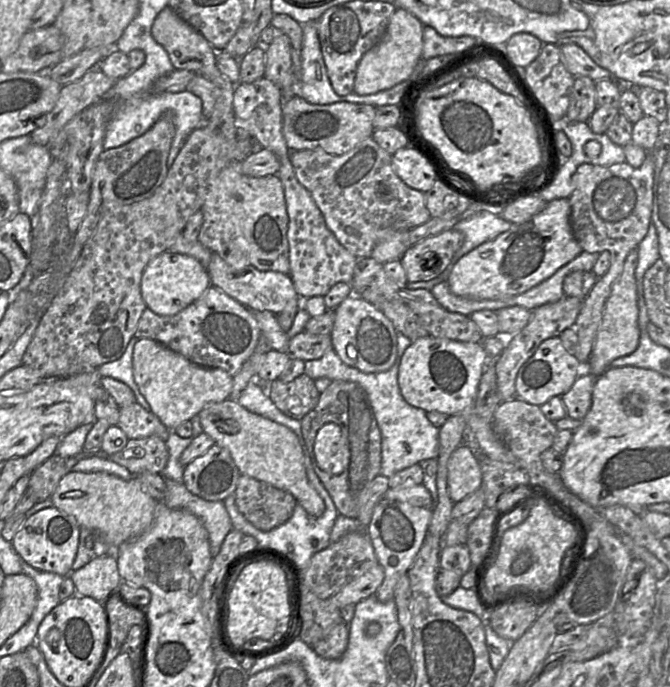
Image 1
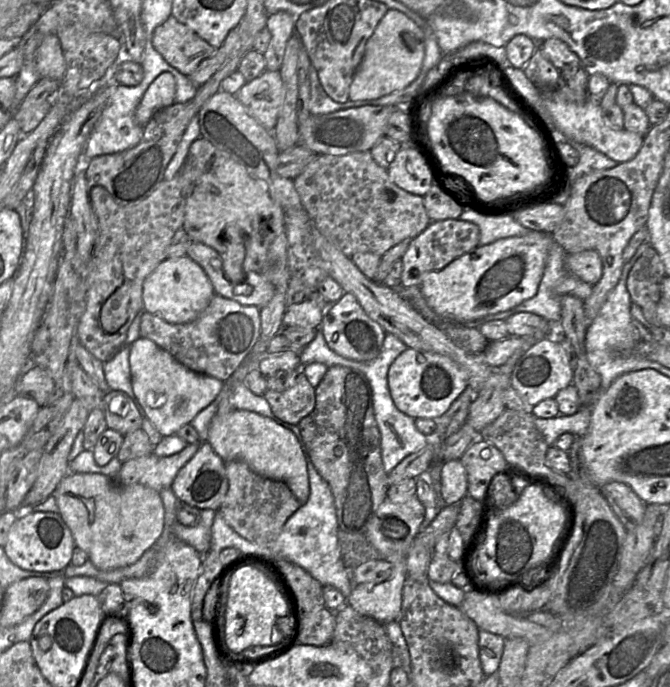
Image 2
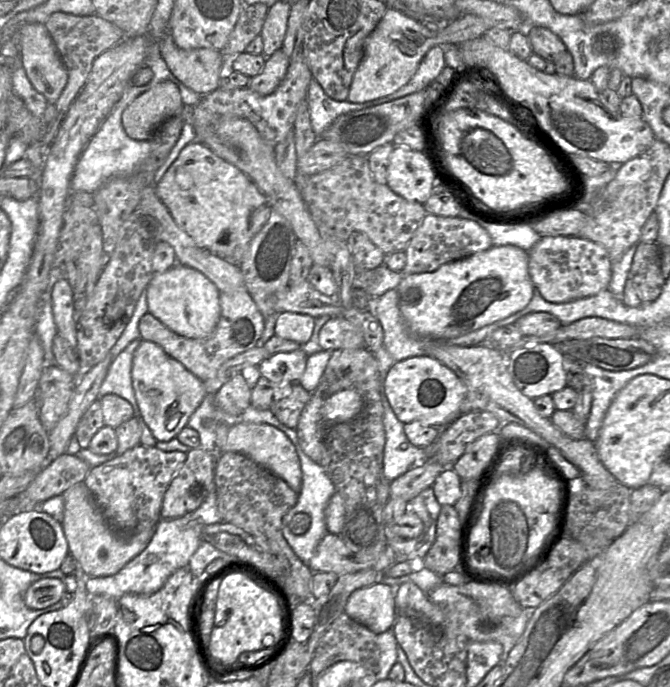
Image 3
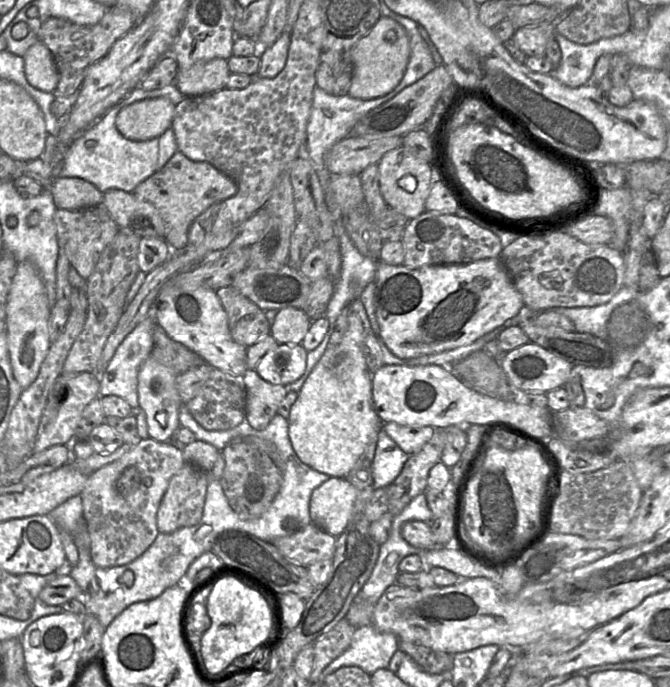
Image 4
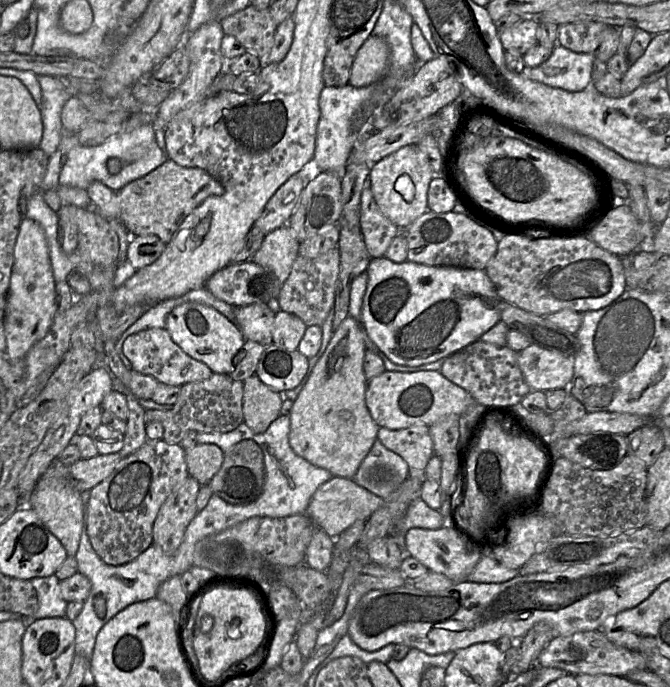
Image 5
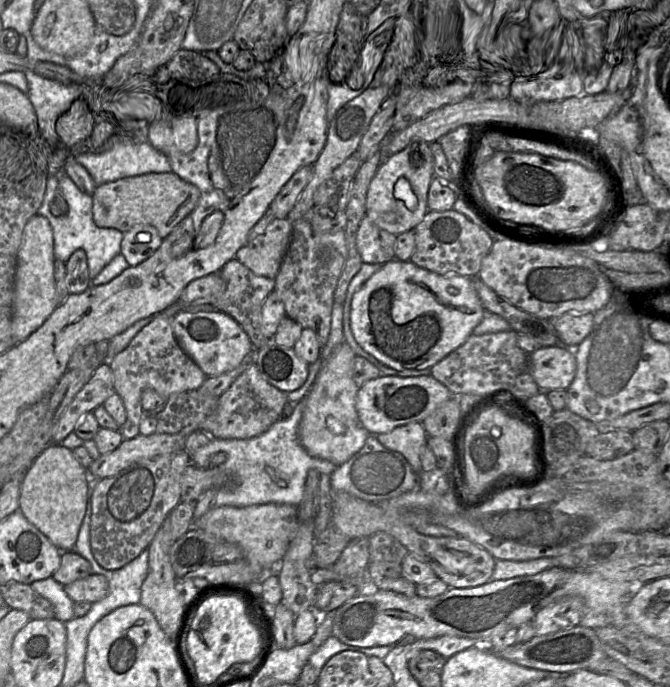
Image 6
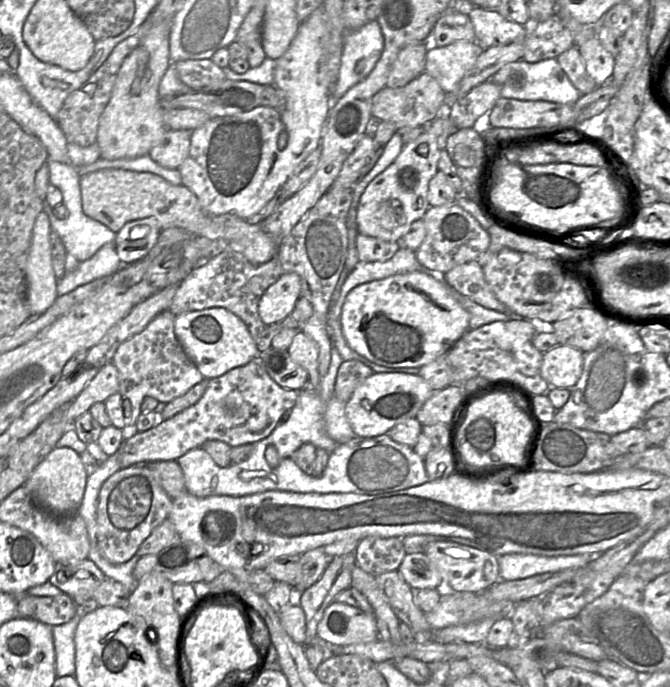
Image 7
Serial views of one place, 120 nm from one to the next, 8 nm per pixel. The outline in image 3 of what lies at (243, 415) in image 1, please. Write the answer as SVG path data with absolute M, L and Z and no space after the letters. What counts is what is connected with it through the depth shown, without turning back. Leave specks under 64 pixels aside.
M240 422L230 426L224 443L218 447L218 453L224 452L244 454L283 479L296 493L301 489L302 473L295 447L285 433L274 426L253 422Z

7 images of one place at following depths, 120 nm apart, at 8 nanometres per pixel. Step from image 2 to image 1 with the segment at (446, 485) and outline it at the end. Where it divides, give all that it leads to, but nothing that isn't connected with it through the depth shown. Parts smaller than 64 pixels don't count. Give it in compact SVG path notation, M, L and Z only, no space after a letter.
M459 445L447 463L447 486L450 499L456 503L476 491L482 484L481 466L476 453Z

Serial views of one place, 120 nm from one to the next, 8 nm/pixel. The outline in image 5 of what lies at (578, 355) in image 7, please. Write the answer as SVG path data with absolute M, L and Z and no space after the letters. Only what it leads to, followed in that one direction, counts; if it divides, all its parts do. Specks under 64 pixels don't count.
M535 344L518 352L518 365L532 390L566 389L574 375L574 358Z

